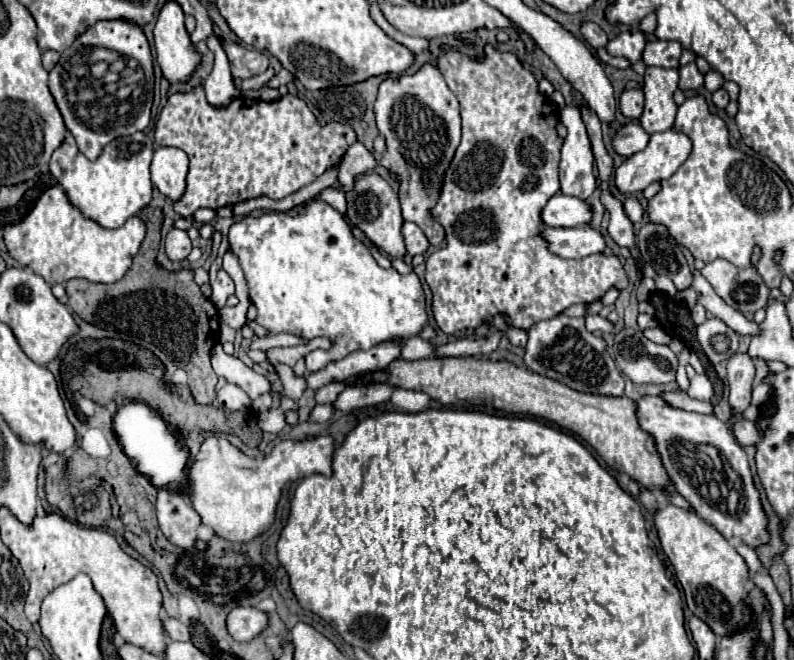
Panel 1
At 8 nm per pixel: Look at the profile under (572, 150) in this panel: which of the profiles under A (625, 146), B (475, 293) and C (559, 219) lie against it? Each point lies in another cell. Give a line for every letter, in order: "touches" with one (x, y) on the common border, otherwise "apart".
A: apart
B: touches (558, 165)
C: touches (572, 196)

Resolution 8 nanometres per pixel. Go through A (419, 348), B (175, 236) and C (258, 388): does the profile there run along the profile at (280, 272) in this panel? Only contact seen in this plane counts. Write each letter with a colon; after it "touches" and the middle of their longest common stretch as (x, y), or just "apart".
A: touches (410, 337)
B: apart
C: apart

